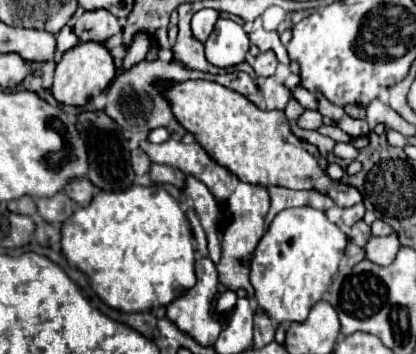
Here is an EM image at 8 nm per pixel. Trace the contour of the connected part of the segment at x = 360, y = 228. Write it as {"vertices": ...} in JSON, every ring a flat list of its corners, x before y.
{"vertices":[[359,220,355,226,351,226,347,230,347,234,349,234,349,238,351,238,351,242,355,246,365,246,369,242,369,238,371,238,371,228,363,220]]}

